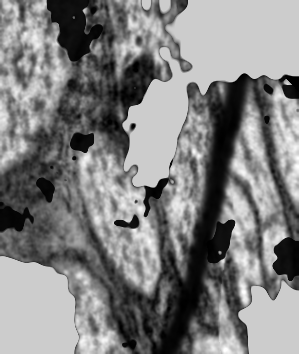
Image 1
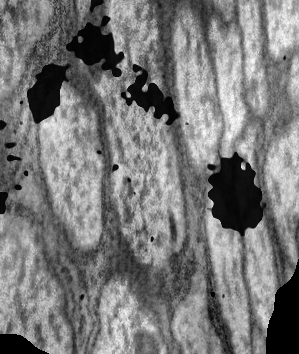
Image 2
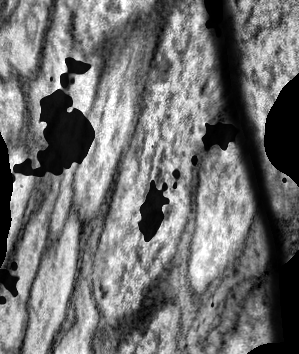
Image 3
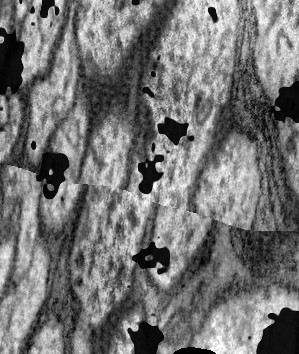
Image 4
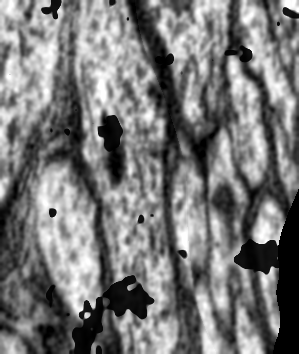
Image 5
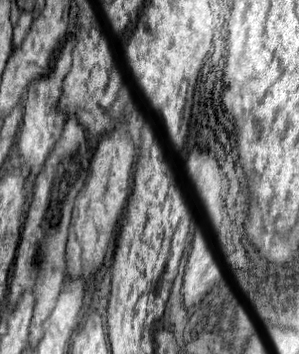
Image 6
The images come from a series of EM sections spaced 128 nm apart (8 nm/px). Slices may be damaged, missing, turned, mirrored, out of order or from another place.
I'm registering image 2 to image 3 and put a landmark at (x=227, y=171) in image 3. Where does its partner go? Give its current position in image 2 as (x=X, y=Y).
(x=74, y=147)

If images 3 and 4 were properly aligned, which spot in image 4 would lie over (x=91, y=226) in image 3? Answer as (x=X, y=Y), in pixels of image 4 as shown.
(x=60, y=224)

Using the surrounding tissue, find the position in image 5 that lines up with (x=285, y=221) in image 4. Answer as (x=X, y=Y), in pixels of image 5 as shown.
(x=8, y=233)

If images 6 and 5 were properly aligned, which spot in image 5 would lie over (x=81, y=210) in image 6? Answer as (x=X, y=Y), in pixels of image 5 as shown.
(x=200, y=233)

